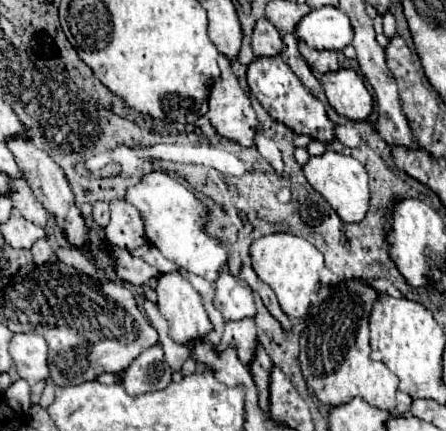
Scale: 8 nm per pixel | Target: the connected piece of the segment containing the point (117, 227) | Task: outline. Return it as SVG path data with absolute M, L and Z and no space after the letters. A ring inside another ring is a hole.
M125 200L111 202L111 220L105 228L105 236L109 244L129 252L147 244L143 218L137 208L133 208Z

